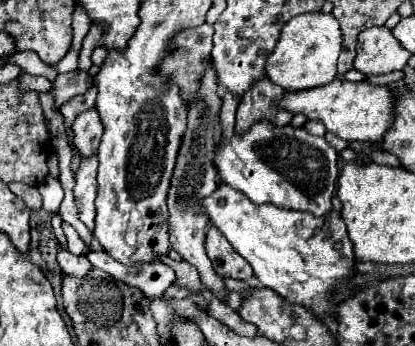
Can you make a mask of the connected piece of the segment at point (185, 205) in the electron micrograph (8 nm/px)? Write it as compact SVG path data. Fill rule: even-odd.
M210 64L208 76L204 76L204 100L200 104L192 104L188 108L188 132L184 134L184 144L180 146L176 168L172 174L172 184L168 190L168 226L170 226L170 240L172 248L182 256L182 260L194 264L198 268L202 286L208 288L220 302L228 300L228 288L224 280L214 272L206 250L204 250L204 240L206 240L206 226L208 226L208 216L200 216L200 200L204 196L210 196L214 188L218 186L218 176L216 168L212 168L212 144L218 140L218 114L222 100L216 94L218 90L218 80L216 80L216 70Z

